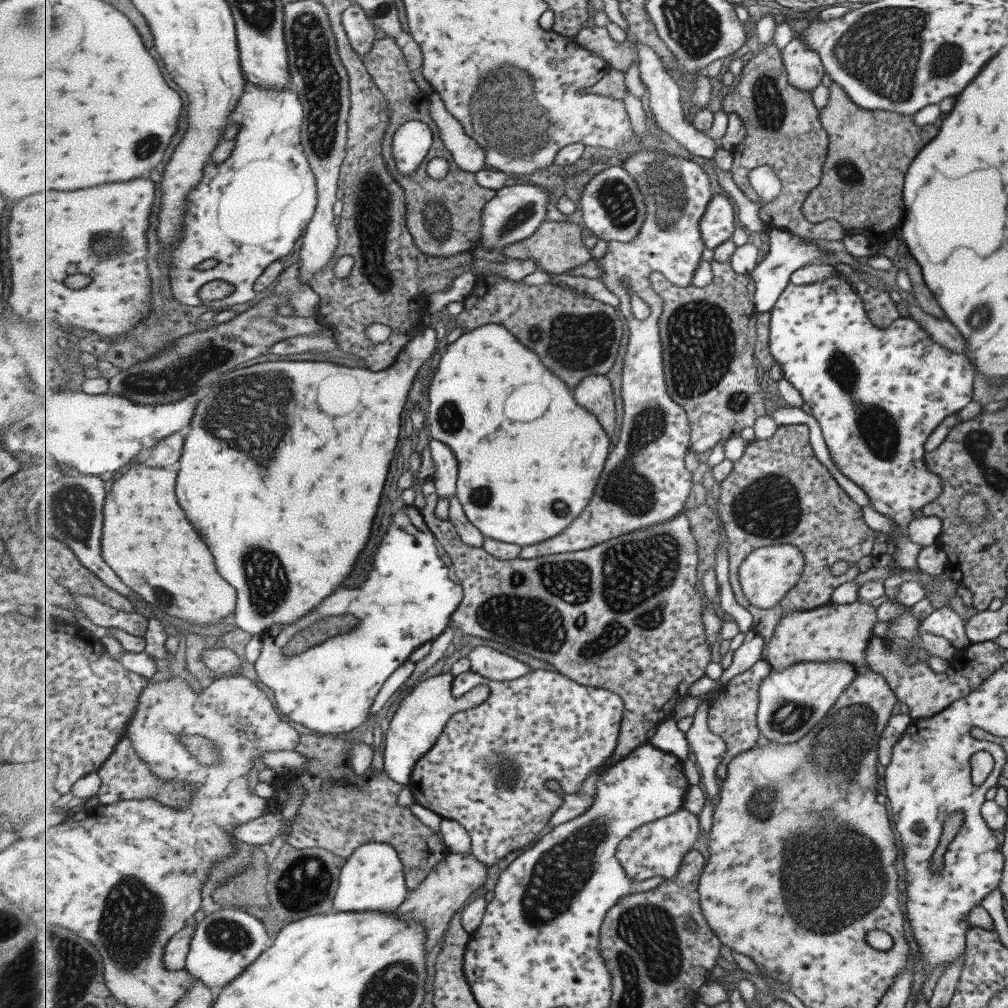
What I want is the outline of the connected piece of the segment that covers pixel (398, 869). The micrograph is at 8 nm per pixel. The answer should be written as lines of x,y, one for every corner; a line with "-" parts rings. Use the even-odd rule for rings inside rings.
373,842
361,846
343,866
340,882
335,898
337,912
353,910
397,913
408,897
404,864
397,849
387,842

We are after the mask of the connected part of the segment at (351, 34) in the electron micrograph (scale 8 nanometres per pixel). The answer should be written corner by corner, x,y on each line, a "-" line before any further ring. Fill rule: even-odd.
358,3
351,5
343,13
342,23
350,43
360,55
368,54
374,49
374,44
378,42
377,28
361,5

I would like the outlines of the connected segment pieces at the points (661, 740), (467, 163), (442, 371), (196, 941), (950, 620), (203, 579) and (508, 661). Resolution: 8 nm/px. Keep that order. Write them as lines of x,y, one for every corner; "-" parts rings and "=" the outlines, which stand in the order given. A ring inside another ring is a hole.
667,718
660,724
657,732
650,738
649,744
658,747
663,751
673,753
684,762
691,756
692,748
689,748
687,734
679,730
675,718
=
437,91
431,95
431,114
434,114
445,146
454,154
454,159
463,170
478,173
490,167
486,149
466,133
464,126
448,111
=
491,323
462,333
455,342
446,347
431,382
428,393
428,416
426,418
430,429
430,439
444,442
455,451
457,464
461,466
461,470
457,474
455,496
459,497
459,502
461,502
469,522
483,534
487,534
490,538
493,536
501,542
518,544
522,547
537,545
543,540
559,536
589,506
589,502
595,494
597,482
601,478
601,472
605,468
605,462
609,458
611,440
609,440
607,432
603,430
601,422
595,418
595,414
591,414
587,410
581,412
583,408
575,402
573,389
567,388
567,384
557,374
553,374
533,350
523,346
509,327
499,323
=
237,909
213,912
205,916
196,927
186,969
196,980
202,980
215,996
219,996
226,986
242,976
273,943
274,938
269,938
265,924
251,912
=
942,606
933,610
919,626
919,634
928,631
931,634
942,636
949,644
956,649
961,649
971,644
966,637
964,622
953,612
951,608
=
136,464
122,476
123,478
115,482
105,504
103,556
107,564
131,590
141,594
147,602
151,602
159,610
163,608
168,615
195,626
215,626
229,614
234,614
237,590
221,578
211,550
195,532
193,524
187,520
185,510
177,500
175,482
179,479
178,467
153,468
=
487,646
473,648
467,657
471,659
473,672
499,682
515,680
532,671
529,664

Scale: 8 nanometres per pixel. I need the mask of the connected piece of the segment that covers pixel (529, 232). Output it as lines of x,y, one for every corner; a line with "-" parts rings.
518,184
501,188
497,196
485,205
482,212
481,242
474,250
485,247
502,251
519,240
533,237
548,218
549,202
551,190
545,186

